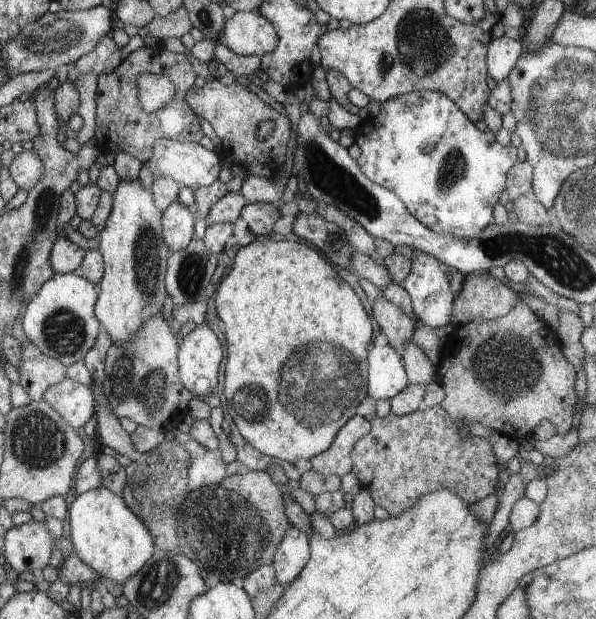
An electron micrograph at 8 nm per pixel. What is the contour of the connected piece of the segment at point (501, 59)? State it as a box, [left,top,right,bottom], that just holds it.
[487,35,524,82]

